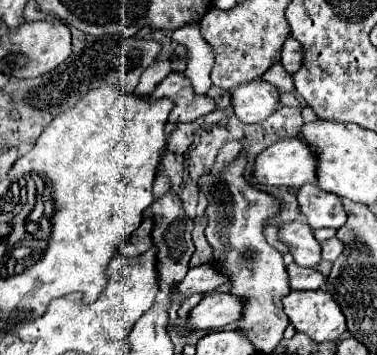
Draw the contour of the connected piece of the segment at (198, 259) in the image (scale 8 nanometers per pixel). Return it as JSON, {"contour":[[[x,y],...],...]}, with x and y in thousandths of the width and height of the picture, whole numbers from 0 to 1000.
{"contour":[[[538,673],[538,696],[523,690],[512,724],[507,724],[507,746],[538,746],[538,741],[554,741],[560,735],[560,690],[549,685],[549,673]]]}

